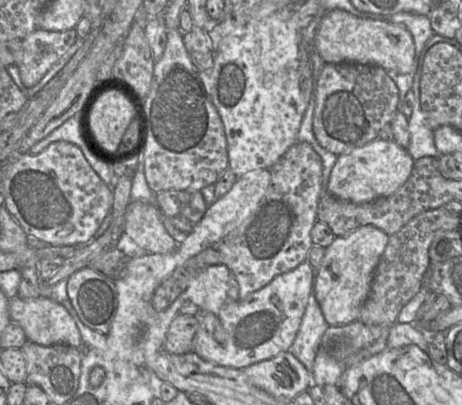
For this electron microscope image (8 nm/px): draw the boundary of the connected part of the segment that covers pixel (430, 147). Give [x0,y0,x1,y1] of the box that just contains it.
[404,87,441,161]

